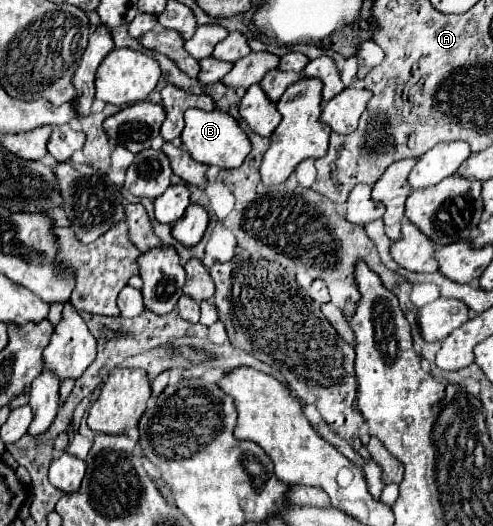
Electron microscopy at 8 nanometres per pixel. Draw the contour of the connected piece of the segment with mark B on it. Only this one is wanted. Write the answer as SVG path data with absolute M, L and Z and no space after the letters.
M187 109L185 111L185 129L181 133L183 149L199 163L217 165L223 169L239 167L251 151L251 141L247 133L239 127L239 123L225 111L203 111L203 109Z

